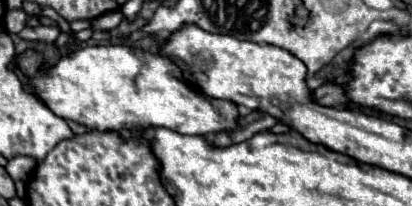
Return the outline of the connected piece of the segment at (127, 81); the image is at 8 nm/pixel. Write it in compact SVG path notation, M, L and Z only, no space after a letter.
M124 45L86 47L60 59L50 71L40 69L42 57L38 53L26 51L24 55L18 57L18 65L22 73L26 73L32 79L32 85L36 87L40 101L46 103L50 111L54 111L62 119L72 119L96 131L122 131L122 129L134 131L134 129L166 127L182 135L210 135L210 133L220 133L220 131L232 131L240 115L234 103L224 101L224 107L216 109L204 93L196 91L182 79L180 67L176 67L168 57L160 53L134 49L134 47L124 47Z

